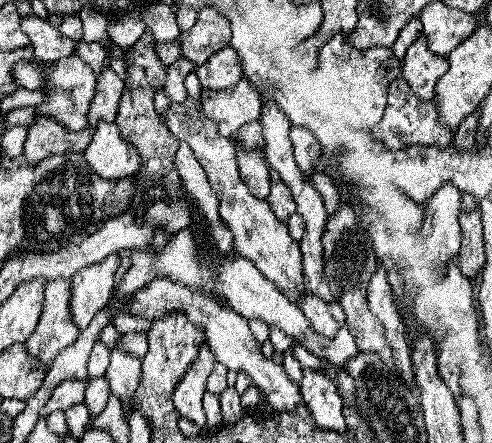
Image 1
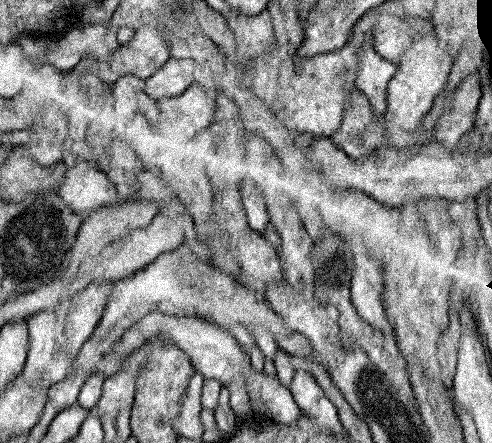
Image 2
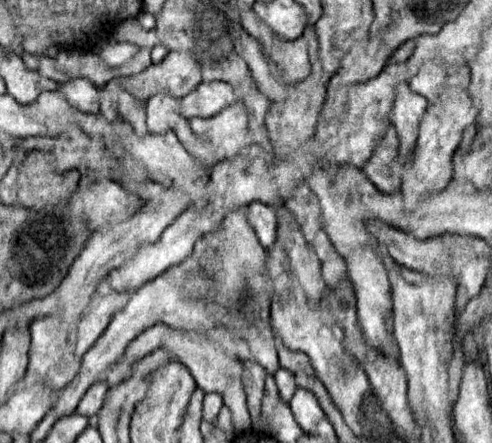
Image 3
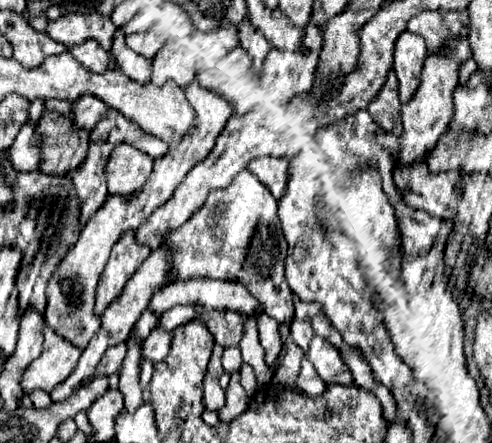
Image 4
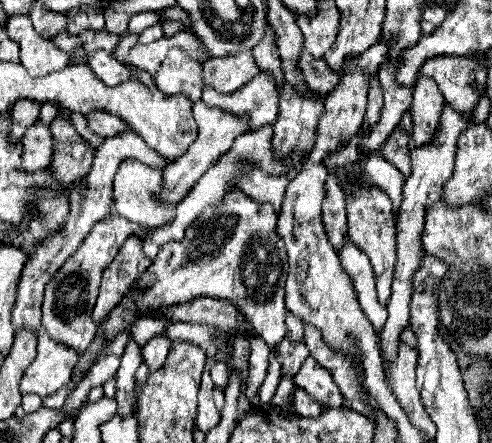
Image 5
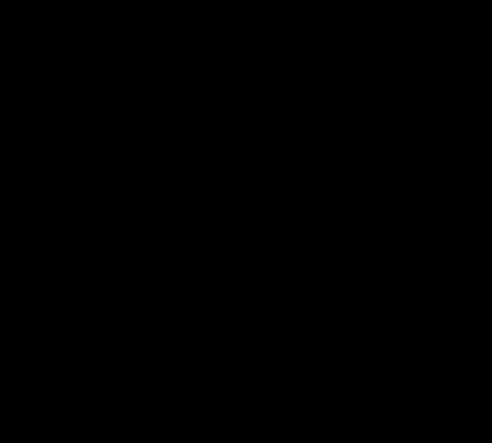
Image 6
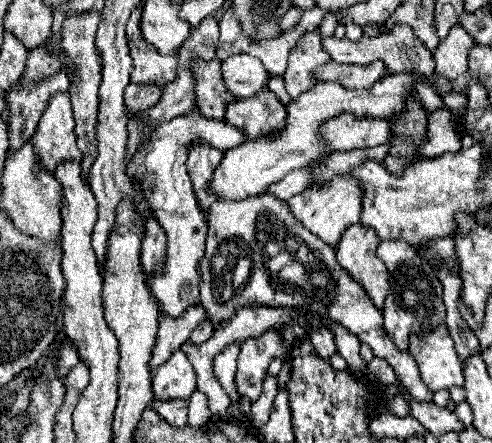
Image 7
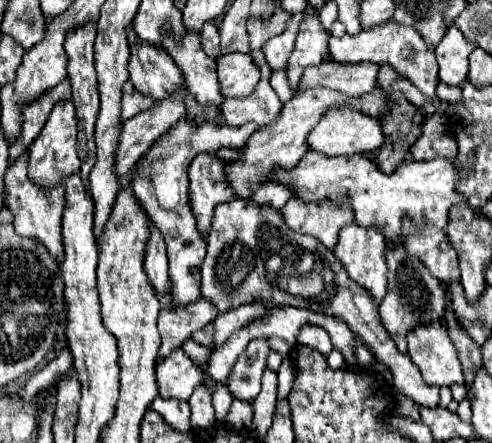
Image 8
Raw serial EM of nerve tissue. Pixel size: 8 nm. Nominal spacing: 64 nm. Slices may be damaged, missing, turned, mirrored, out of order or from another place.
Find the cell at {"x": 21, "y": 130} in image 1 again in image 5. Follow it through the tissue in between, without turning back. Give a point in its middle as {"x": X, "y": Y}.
{"x": 37, "y": 143}

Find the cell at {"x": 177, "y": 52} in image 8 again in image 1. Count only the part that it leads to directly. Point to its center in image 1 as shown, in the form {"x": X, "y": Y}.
{"x": 232, "y": 109}

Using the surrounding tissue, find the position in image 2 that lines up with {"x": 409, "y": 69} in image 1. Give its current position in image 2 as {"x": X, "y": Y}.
{"x": 359, "y": 73}

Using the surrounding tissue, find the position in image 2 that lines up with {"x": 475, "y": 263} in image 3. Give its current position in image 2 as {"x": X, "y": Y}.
{"x": 451, "y": 227}

